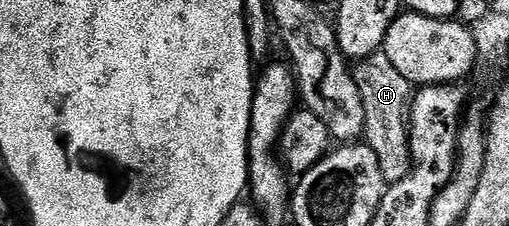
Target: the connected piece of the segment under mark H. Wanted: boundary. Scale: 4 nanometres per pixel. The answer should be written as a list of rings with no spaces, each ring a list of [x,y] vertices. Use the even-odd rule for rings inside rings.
[[[384,50],[360,60],[354,68],[354,79],[363,100],[363,139],[379,160],[379,169],[385,183],[398,183],[412,167],[408,130],[409,109],[415,94],[413,85],[407,81],[399,69],[385,59]]]

